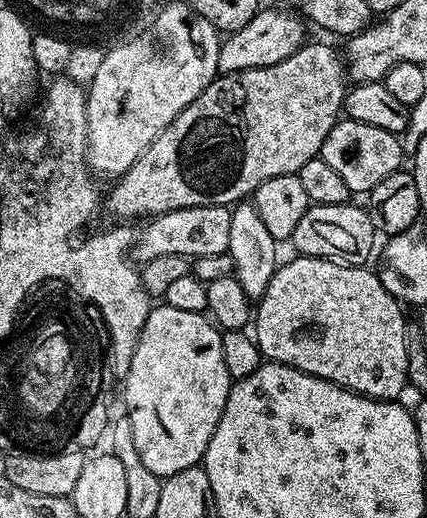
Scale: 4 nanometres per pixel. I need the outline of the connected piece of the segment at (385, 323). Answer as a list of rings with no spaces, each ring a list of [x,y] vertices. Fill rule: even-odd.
[[[295,256],[295,261],[279,264],[278,270],[268,283],[268,291],[257,298],[256,312],[252,317],[252,336],[258,343],[258,350],[267,361],[278,361],[281,365],[291,365],[294,369],[304,371],[308,375],[316,375],[320,379],[328,379],[332,383],[351,389],[354,393],[362,393],[365,397],[374,397],[378,401],[392,401],[401,398],[402,388],[407,388],[406,372],[408,371],[408,351],[404,351],[404,327],[408,320],[403,306],[380,283],[377,272],[373,268],[360,265],[344,265],[336,261],[326,261],[323,257]]]

